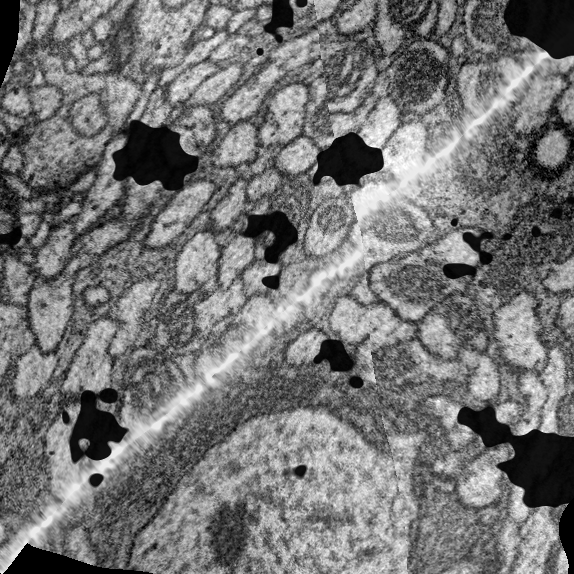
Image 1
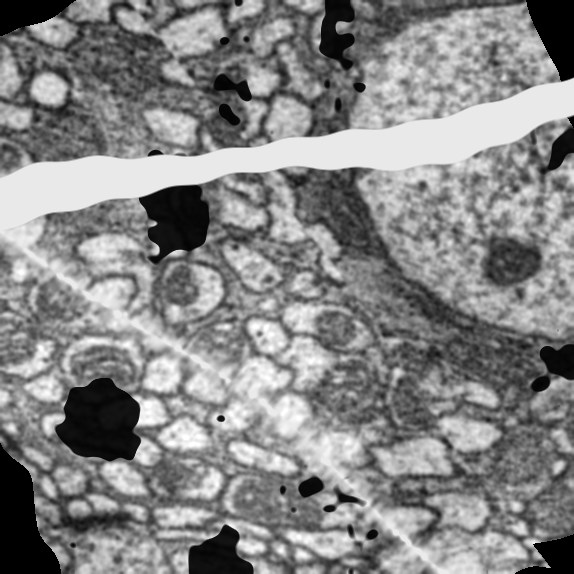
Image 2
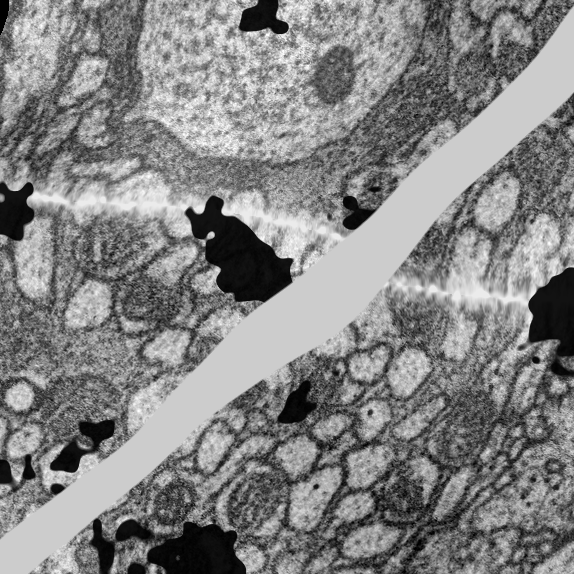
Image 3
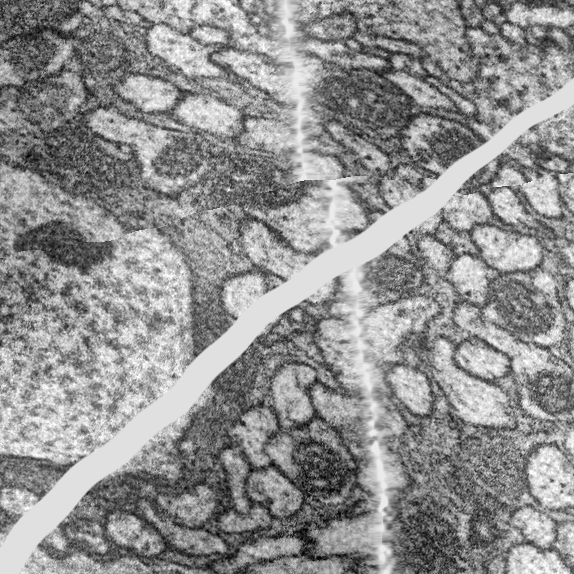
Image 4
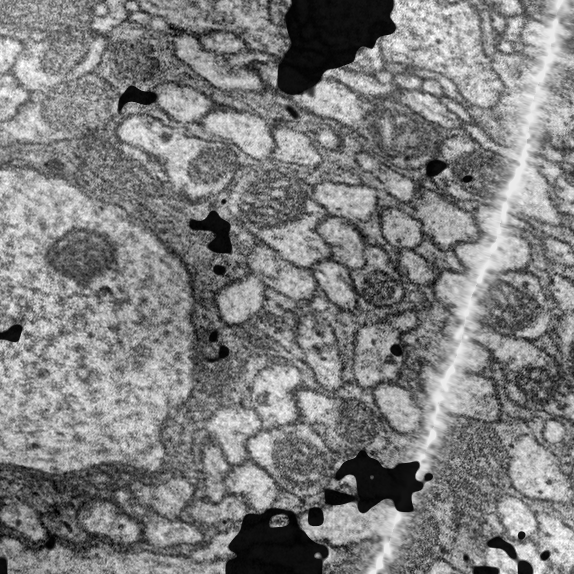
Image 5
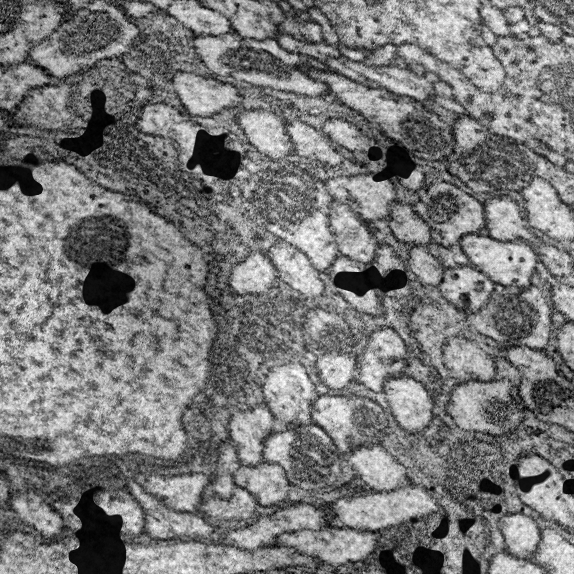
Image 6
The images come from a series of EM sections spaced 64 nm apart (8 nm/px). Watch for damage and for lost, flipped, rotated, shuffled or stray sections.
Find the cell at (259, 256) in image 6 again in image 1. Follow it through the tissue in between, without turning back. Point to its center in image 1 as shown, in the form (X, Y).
(312, 346)

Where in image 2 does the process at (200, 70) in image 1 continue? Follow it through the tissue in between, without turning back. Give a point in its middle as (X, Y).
(172, 515)

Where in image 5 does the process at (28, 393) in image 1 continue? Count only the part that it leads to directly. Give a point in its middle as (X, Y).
(225, 73)

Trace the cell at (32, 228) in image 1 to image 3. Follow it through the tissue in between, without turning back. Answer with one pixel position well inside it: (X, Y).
(557, 388)

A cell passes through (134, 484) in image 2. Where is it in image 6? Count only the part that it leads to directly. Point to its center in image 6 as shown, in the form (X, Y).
(543, 210)

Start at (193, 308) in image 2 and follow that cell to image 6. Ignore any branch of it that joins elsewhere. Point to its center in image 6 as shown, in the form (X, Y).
(386, 357)

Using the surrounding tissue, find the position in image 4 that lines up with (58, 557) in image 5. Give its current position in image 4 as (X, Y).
(85, 566)

